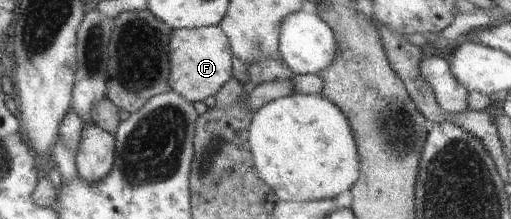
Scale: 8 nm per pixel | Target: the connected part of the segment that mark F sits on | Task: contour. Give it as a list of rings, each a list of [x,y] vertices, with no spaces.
[[[207,26],[193,29],[173,29],[169,38],[170,74],[167,76],[169,86],[177,94],[185,96],[189,102],[203,102],[208,97],[215,97],[217,92],[234,77],[233,54],[227,34],[219,26]]]

